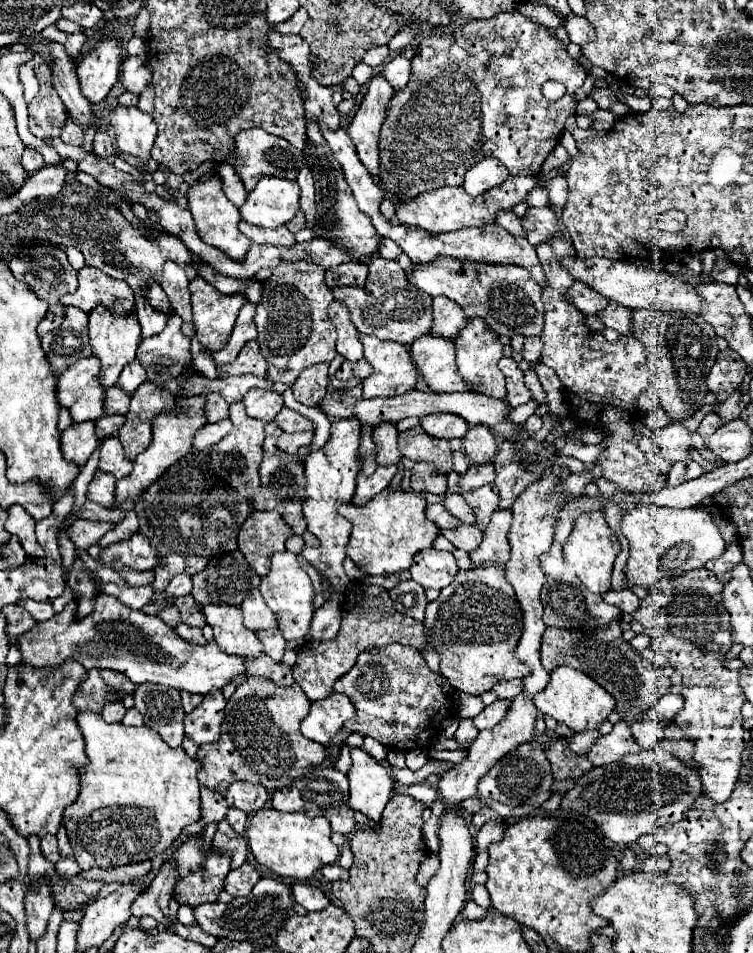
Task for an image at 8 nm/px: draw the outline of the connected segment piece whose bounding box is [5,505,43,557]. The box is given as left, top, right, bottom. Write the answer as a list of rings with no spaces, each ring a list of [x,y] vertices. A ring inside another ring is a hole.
[[[13,505],[9,509],[5,529],[11,535],[19,537],[19,543],[23,545],[23,549],[29,557],[43,557],[43,549],[35,539],[35,519],[21,505]]]

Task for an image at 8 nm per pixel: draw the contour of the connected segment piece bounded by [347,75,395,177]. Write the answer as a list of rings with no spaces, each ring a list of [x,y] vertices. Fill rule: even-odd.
[[[375,75],[369,81],[363,103],[347,129],[361,163],[369,169],[373,177],[377,177],[379,173],[379,129],[383,125],[391,95],[395,95],[391,83],[383,75]]]

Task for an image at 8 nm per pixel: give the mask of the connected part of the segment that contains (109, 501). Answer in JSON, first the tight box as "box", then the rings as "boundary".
{"box":[87,469,117,507],"boundary":[[[97,469],[93,481],[89,483],[87,499],[95,501],[95,503],[99,503],[103,507],[111,507],[115,503],[115,481],[117,481],[115,477],[111,477],[105,471]]]}

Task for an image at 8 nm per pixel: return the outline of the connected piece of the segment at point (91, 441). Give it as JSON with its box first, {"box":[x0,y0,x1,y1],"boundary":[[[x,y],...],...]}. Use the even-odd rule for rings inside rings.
{"box":[61,423,99,467],"boundary":[[[73,423],[69,429],[61,433],[61,453],[67,461],[73,461],[75,465],[83,467],[89,459],[89,455],[95,451],[99,439],[95,435],[95,423]]]}

